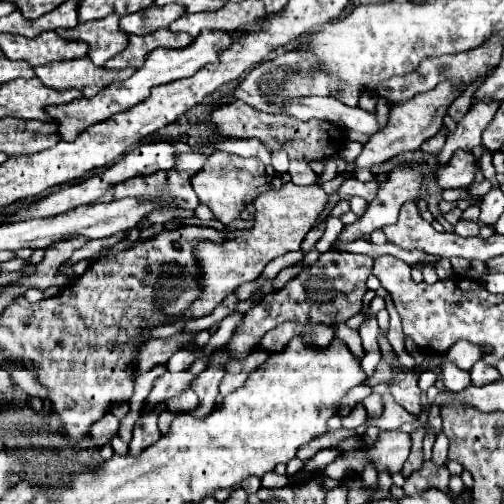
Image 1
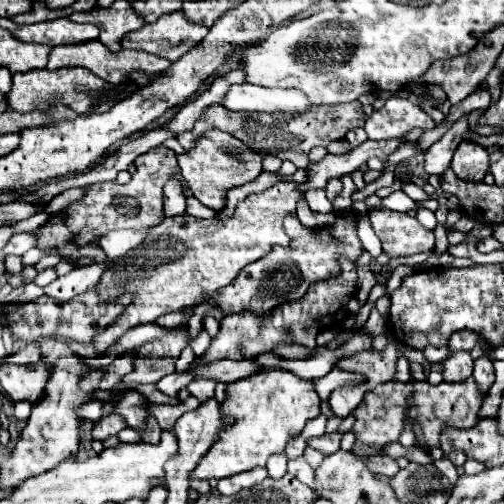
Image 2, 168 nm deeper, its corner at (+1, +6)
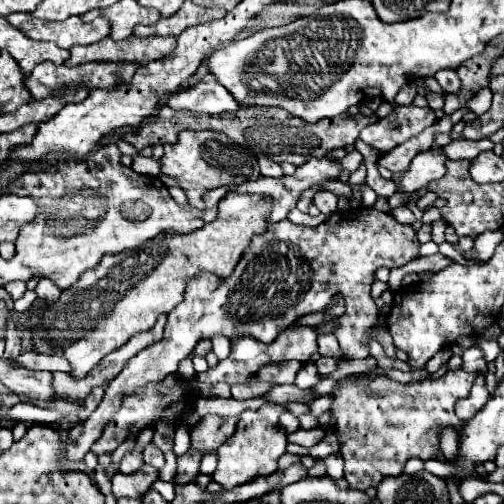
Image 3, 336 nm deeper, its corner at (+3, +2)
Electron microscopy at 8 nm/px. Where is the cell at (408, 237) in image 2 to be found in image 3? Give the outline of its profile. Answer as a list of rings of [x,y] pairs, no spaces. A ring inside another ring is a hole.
[[[351,209],[351,211],[337,211],[331,217],[327,217],[325,223],[317,227],[305,227],[305,225],[295,225],[289,219],[271,223],[267,233],[257,235],[253,243],[245,249],[239,265],[235,267],[233,275],[227,279],[217,279],[215,275],[201,273],[193,277],[185,289],[185,299],[169,313],[167,325],[163,339],[141,349],[141,353],[133,355],[127,363],[125,369],[107,385],[103,401],[97,405],[97,409],[91,413],[91,417],[81,423],[71,427],[65,437],[63,437],[63,449],[67,459],[83,459],[85,453],[91,449],[91,445],[101,437],[103,427],[107,421],[119,411],[121,403],[129,393],[133,393],[135,387],[145,387],[147,383],[153,381],[163,381],[171,373],[177,371],[177,365],[181,359],[185,359],[197,345],[199,339],[211,339],[213,335],[225,335],[229,339],[239,337],[239,335],[251,335],[257,341],[271,343],[279,331],[289,327],[293,321],[297,321],[303,315],[321,311],[325,309],[327,303],[335,293],[341,293],[345,297],[345,315],[335,319],[339,325],[333,331],[335,337],[339,339],[341,351],[345,359],[363,359],[369,355],[367,351],[367,331],[377,323],[377,307],[371,299],[371,283],[373,283],[373,273],[379,267],[401,267],[407,265],[409,261],[419,257],[419,239],[415,235],[415,229],[411,225],[399,223],[391,213],[383,213],[377,209]]]

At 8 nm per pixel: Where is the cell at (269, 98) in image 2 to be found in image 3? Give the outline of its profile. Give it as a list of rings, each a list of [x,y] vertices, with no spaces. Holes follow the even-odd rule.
[[[213,79],[201,81],[191,89],[173,93],[167,99],[167,105],[173,109],[191,109],[191,111],[207,113],[207,115],[237,113],[237,111],[245,109],[245,105],[241,105],[237,99],[233,99],[229,95],[229,91]]]

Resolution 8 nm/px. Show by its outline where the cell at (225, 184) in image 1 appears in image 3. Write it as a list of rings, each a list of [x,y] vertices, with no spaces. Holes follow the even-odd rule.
[[[181,131],[177,145],[165,145],[165,155],[161,157],[163,173],[169,177],[177,177],[181,183],[181,189],[185,191],[189,205],[197,209],[205,209],[203,195],[211,189],[217,189],[221,185],[239,185],[249,179],[257,179],[259,165],[257,157],[247,153],[243,147],[235,145],[225,133],[217,131]],[[205,159],[211,159],[207,163]]]

